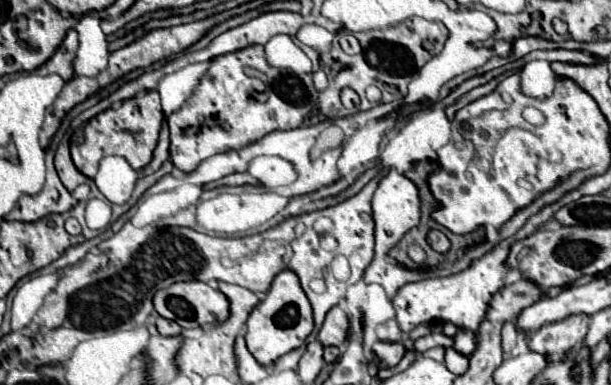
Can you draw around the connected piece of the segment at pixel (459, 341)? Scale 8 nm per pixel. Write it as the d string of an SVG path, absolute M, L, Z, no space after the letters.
M457 329L455 337L453 337L453 349L457 353L463 353L465 357L471 357L473 351L475 351L475 335L473 335L473 331Z

